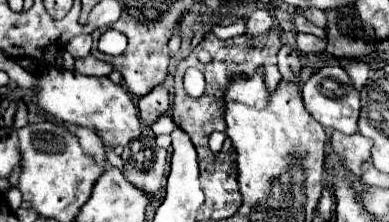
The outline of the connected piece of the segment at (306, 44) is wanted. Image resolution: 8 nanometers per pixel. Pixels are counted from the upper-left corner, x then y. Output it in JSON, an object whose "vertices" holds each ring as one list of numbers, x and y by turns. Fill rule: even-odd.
{"vertices":[[297,33,297,49,305,55,323,55,327,47,327,39,317,39,315,35]]}

